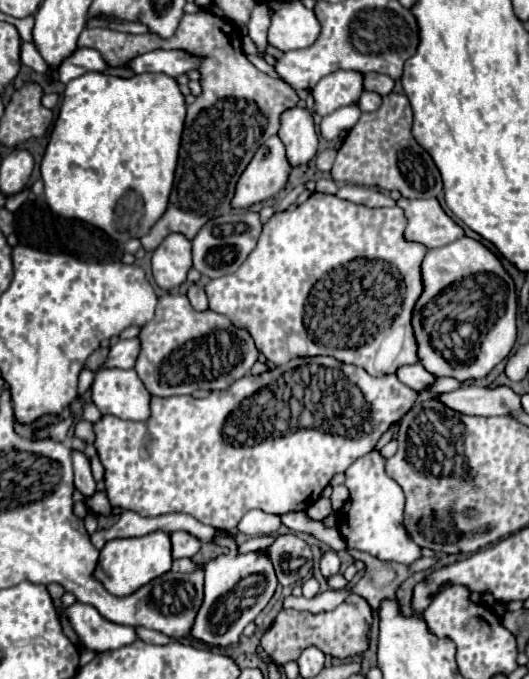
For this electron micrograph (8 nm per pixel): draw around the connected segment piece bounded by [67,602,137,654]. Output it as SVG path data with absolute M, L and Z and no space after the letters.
M73 604L67 608L69 622L81 642L87 646L87 650L93 650L97 654L117 650L123 646L129 646L137 640L137 632L131 626L113 624L105 620L93 606L89 604Z

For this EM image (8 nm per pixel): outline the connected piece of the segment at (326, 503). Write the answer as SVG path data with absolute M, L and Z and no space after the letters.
M320 497L315 504L307 508L308 516L313 520L321 521L329 514L334 513L331 502L328 498Z

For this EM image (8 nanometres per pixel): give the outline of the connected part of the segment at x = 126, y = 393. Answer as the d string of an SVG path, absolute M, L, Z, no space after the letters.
M99 370L91 386L93 404L103 412L123 420L147 420L151 394L135 370Z

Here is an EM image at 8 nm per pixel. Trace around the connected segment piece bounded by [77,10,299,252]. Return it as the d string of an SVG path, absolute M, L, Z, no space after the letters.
M201 10L197 14L185 14L177 32L169 40L161 40L155 34L135 36L135 34L115 32L109 28L85 28L81 32L77 44L79 44L79 48L97 48L103 54L103 58L109 62L109 66L125 66L131 58L135 58L143 52L155 50L155 48L167 48L167 50L181 48L181 50L187 50L187 52L193 52L193 54L199 54L205 58L205 62L201 66L203 94L197 96L197 100L187 108L187 120L185 120L185 130L183 130L183 140L181 140L181 150L179 150L179 164L177 164L177 172L175 172L175 186L171 190L167 210L153 224L153 228L145 236L141 236L141 244L147 252L153 252L161 244L161 240L171 232L181 232L191 240L211 218L229 214L233 192L235 192L241 172L245 172L245 168L247 168L249 160L253 158L253 154L257 152L257 148L261 144L265 144L267 138L271 138L279 132L281 112L295 108L299 102L297 92L287 82L283 82L281 78L271 78L265 72L259 72L245 58L245 54L241 50L241 34L239 34L237 26L233 22L213 16L209 10Z

